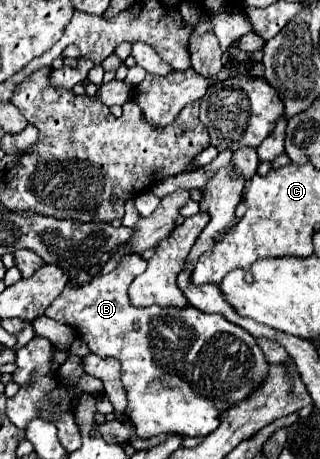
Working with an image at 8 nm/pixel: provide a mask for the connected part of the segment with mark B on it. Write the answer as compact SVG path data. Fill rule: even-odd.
M132 253L132 255L124 255L118 263L118 267L106 275L96 275L92 281L84 283L84 285L72 285L68 283L64 287L64 291L58 295L58 299L54 299L54 303L48 307L46 311L46 317L50 319L56 319L64 325L70 325L72 329L78 331L78 337L90 347L92 353L100 355L100 357L116 357L120 359L122 363L122 383L124 383L124 389L128 393L128 407L126 407L126 415L136 423L136 429L138 429L138 435L140 439L150 439L154 435L160 435L160 433L182 433L182 435L190 435L190 437L202 437L202 435L208 435L212 433L218 425L220 425L220 415L224 413L224 409L230 409L234 407L238 401L244 401L248 399L258 387L264 385L264 381L268 379L268 361L264 359L264 351L260 351L256 339L242 327L226 321L222 315L208 315L208 313L202 313L194 307L186 307L186 309L175 308L160 308L157 305L153 305L150 309L138 309L130 303L128 299L128 287L132 283L132 279L136 279L142 271L146 269L146 259L142 259L142 255L138 253ZM166 318L166 323L158 323L158 319Z

